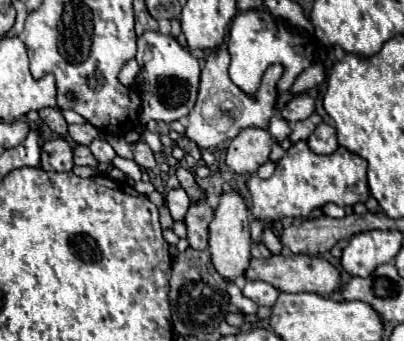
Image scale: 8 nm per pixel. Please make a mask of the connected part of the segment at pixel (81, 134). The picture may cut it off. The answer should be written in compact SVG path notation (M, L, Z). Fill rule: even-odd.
M73 124L73 126L69 126L69 136L71 136L77 144L83 144L83 146L89 146L91 140L97 138L97 134L99 134L99 130L97 130L95 126L91 126L91 124L83 124L83 126Z

